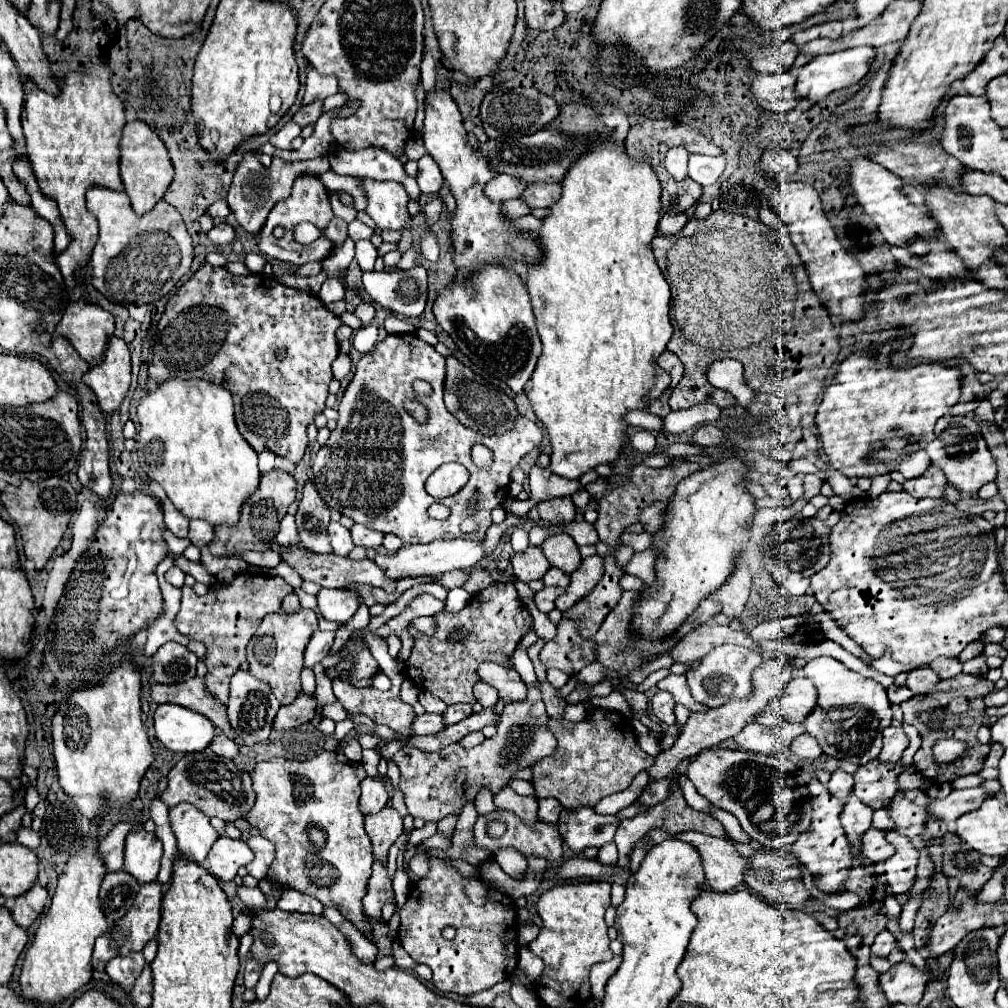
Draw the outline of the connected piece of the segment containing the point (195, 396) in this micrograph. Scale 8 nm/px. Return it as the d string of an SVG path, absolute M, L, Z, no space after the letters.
M168 379L144 395L136 407L140 431L136 435L136 453L140 467L150 479L156 479L168 499L188 519L206 519L212 525L228 523L236 525L242 503L256 489L260 481L256 451L248 447L248 441L240 437L234 421L232 395L214 383L204 379Z

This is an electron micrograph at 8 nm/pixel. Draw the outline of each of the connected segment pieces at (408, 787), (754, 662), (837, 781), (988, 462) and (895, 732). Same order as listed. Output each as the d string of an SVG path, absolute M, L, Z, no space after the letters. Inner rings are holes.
M538 683L535 687L528 687L524 701L506 703L500 715L498 733L478 747L466 749L460 743L452 743L436 753L424 753L404 745L396 753L394 761L400 767L400 789L410 815L426 821L440 821L450 813L458 815L462 805L474 799L482 785L486 785L492 793L506 787L514 771L530 767L532 761L538 761L554 751L556 737L546 729L546 723L548 715L542 701L541 684Z
M720 645L714 647L698 665L698 669L688 671L686 679L688 685L692 689L692 697L706 705L706 707L720 707L724 703L730 701L732 695L738 697L746 697L752 691L752 683L750 683L750 673L754 671L754 667L758 667L762 663L762 655L758 651L752 649L744 649L738 645Z
M836 769L836 771L832 773L828 785L830 785L830 791L832 791L834 795L838 795L838 797L846 797L846 795L852 791L854 781L852 781L852 775L848 775L846 771Z
M972 437L968 441L974 445L972 451L962 451L956 455L946 455L942 459L932 459L932 465L944 471L948 483L960 493L976 493L984 483L994 481L996 463L982 437Z
M890 725L888 729L884 729L884 747L878 755L880 763L896 763L902 755L902 751L908 747L908 737L902 731L902 727L894 727Z

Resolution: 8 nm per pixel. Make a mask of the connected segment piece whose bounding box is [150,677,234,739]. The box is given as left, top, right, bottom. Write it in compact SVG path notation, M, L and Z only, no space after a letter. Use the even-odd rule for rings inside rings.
M194 677L190 681L176 683L176 685L154 683L154 685L150 685L150 699L158 705L160 703L176 703L176 705L188 707L192 711L198 711L204 717L212 719L214 725L222 733L226 733L230 739L234 739L232 727L230 727L228 717L226 717L226 707L220 705L214 697L210 697L208 689L204 687L202 677Z

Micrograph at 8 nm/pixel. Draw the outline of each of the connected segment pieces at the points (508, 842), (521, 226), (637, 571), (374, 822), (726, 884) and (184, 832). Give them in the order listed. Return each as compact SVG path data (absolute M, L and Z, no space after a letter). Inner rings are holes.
M494 809L492 813L488 815L480 815L476 825L474 825L474 845L478 849L484 849L484 851L490 851L490 855L496 855L496 851L500 849L506 849L506 847L512 847L516 851L520 851L524 857L542 857L546 861L558 861L562 859L562 835L558 831L558 825L552 825L552 823L544 823L544 821L536 821L534 825L528 825L524 823L520 817L516 817L516 813L512 811L506 811L506 809ZM492 819L502 819L506 821L508 829L506 829L506 835L500 837L500 839L492 839L486 835L486 823L492 821Z
M526 215L524 217L520 217L514 219L512 224L515 228L521 231L539 231L541 227L541 220L535 218L533 215Z
M648 547L646 551L636 553L636 555L628 561L628 573L640 577L646 585L652 585L652 583L656 581L654 561L656 561L656 553L654 553L652 547Z
M386 805L378 813L368 813L364 817L364 825L374 847L374 855L384 857L386 861L390 845L396 841L396 837L404 829L400 813L392 805Z
M698 831L678 833L676 837L692 843L700 851L708 887L712 887L714 891L732 891L734 887L744 883L748 859L736 853L736 845L732 843L732 839L718 839Z
M180 803L170 809L170 825L178 841L178 851L186 859L206 867L206 855L212 843L218 839L210 819L188 803Z

